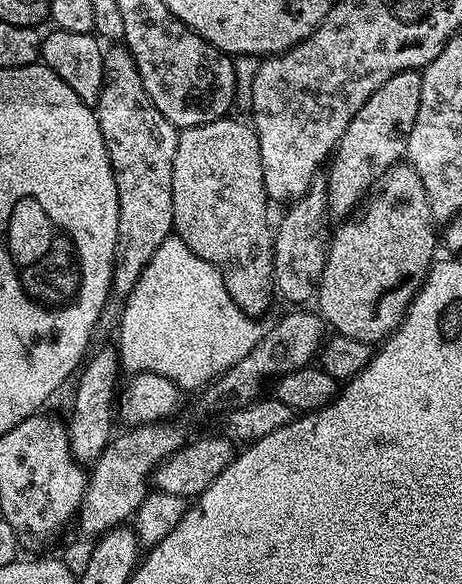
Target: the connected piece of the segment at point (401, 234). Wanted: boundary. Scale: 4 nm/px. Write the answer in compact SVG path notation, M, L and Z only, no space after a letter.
M397 164L384 175L378 189L363 203L359 213L341 222L344 223L327 243L318 289L318 313L335 333L376 344L400 327L409 304L416 299L424 279L428 277L437 257L438 220L432 214L422 176L418 176L416 169L410 165Z

